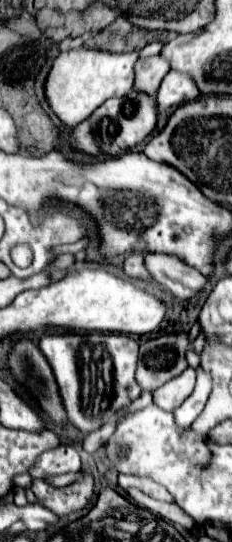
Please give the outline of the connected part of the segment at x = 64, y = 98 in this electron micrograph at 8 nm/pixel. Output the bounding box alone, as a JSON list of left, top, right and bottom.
[45,47,139,127]

